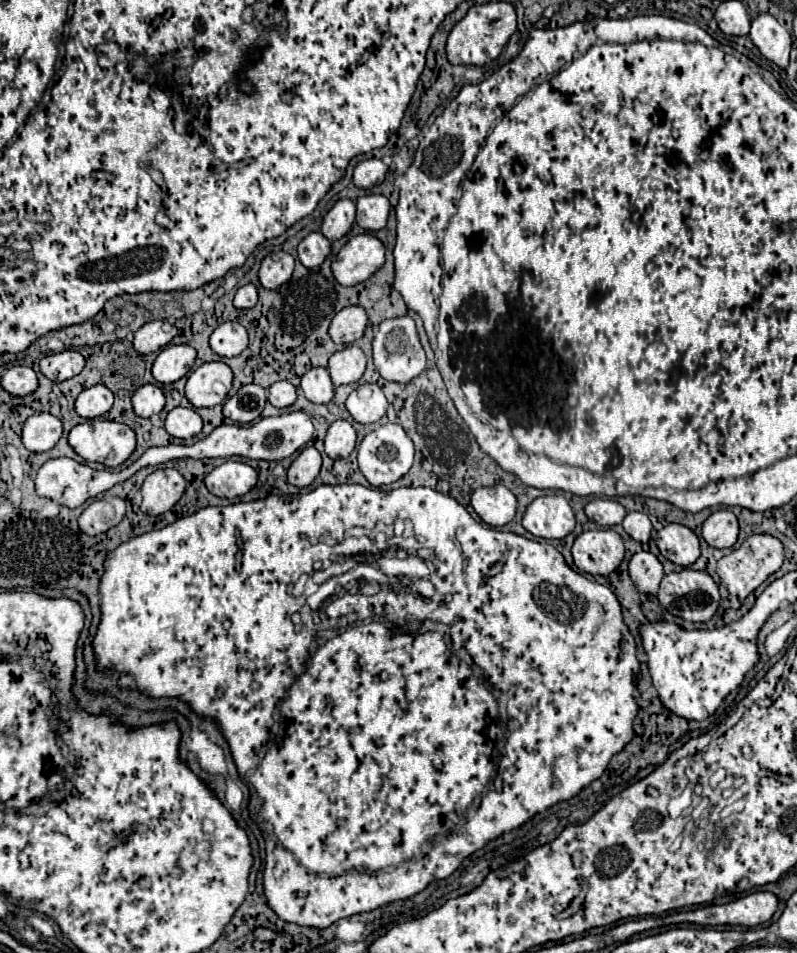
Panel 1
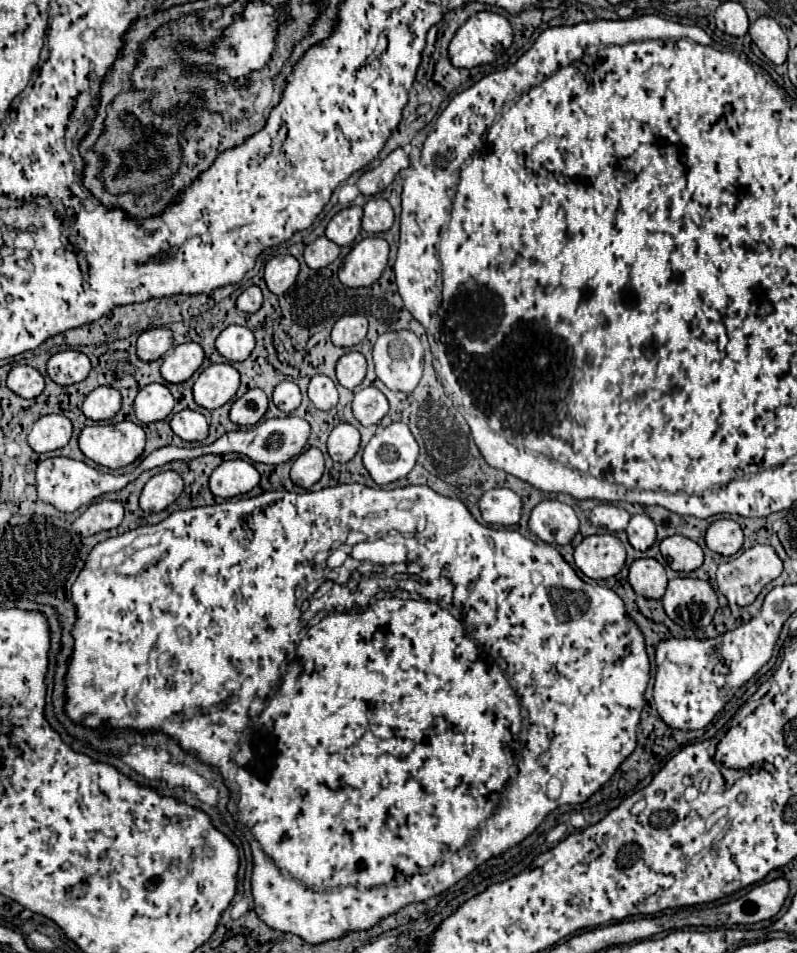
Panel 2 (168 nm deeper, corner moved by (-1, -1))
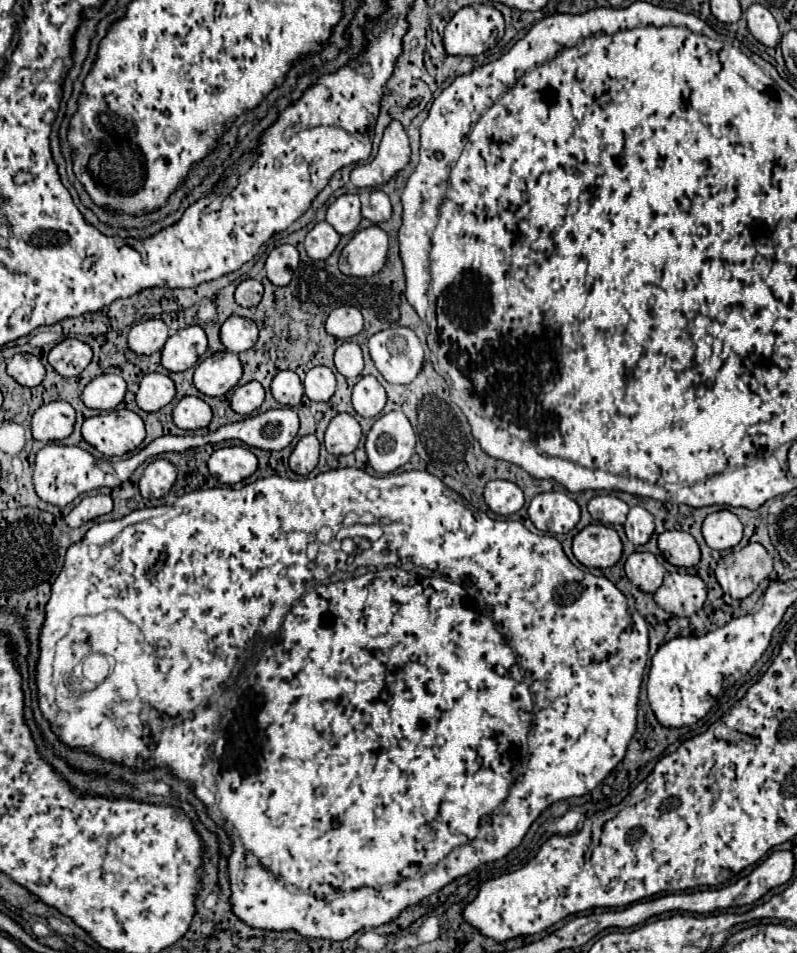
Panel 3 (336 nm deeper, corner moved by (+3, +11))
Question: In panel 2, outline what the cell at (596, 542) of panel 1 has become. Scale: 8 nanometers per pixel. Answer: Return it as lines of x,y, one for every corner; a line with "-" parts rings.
613,534
587,536
575,548
575,564
587,578
605,580
625,566
625,548

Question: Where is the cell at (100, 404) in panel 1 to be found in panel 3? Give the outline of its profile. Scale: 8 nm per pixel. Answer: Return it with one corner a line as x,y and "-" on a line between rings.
103,374
93,378
85,390
83,390
83,402
87,408
97,408
97,410
111,410
115,408
123,396
125,396
127,384
121,376
113,374

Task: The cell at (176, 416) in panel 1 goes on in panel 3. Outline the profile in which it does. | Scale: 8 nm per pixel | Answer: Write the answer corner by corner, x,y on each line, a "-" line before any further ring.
185,396
173,408
173,422
183,430
205,428
211,422
211,408
195,396

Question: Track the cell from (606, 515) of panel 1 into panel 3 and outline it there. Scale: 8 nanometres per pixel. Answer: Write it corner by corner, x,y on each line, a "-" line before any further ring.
611,494
593,496
587,508
589,508
589,514
603,524
623,524
629,512
629,506

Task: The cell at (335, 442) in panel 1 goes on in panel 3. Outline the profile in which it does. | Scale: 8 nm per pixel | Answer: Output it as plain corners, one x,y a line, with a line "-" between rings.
337,414
325,430
325,448
329,454
351,454
361,440
361,426
351,414

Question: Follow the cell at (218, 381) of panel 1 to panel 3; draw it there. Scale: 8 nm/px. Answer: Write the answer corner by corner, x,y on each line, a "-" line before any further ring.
215,352
207,356
193,374
195,388
205,396
223,396
227,394
241,378
243,368
235,352

